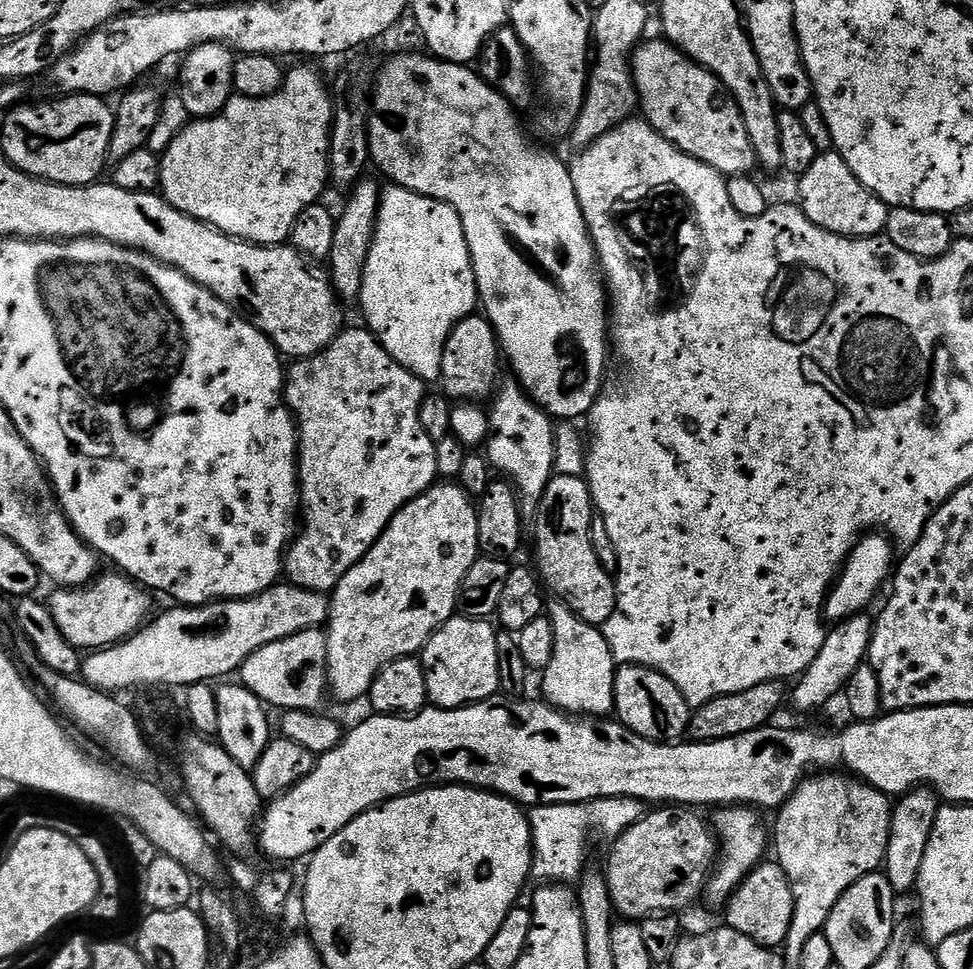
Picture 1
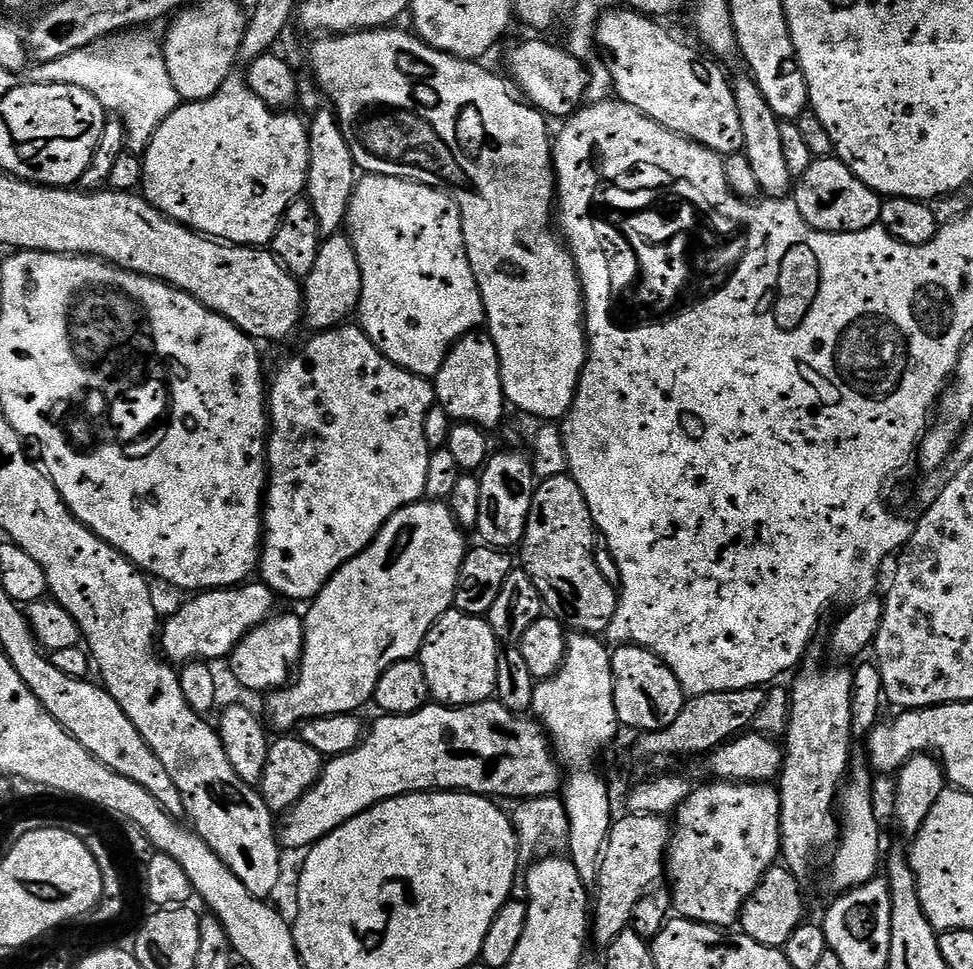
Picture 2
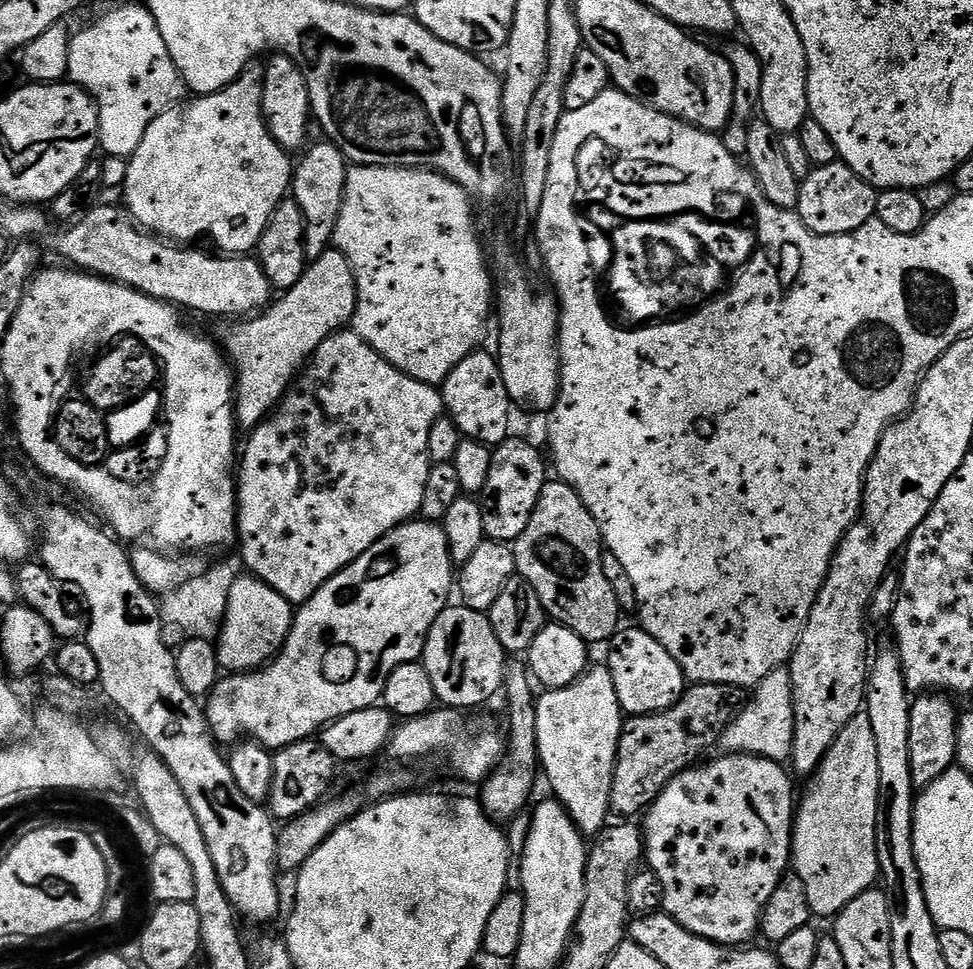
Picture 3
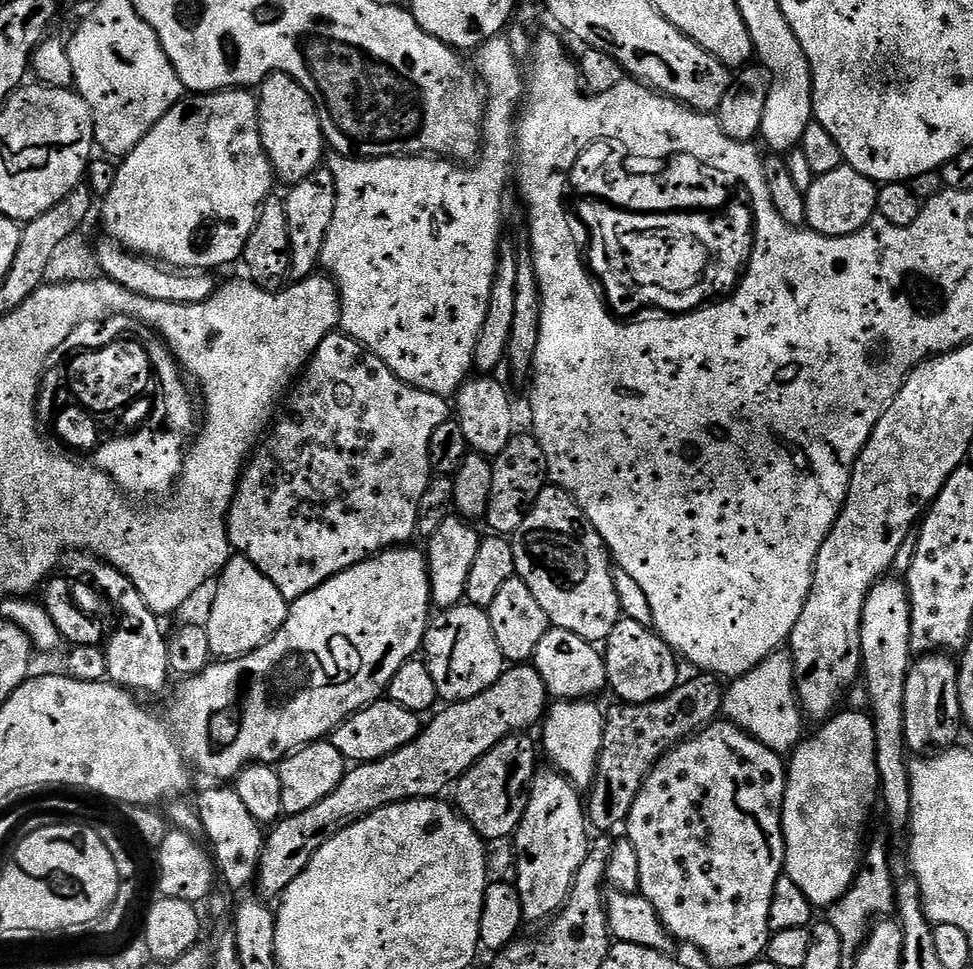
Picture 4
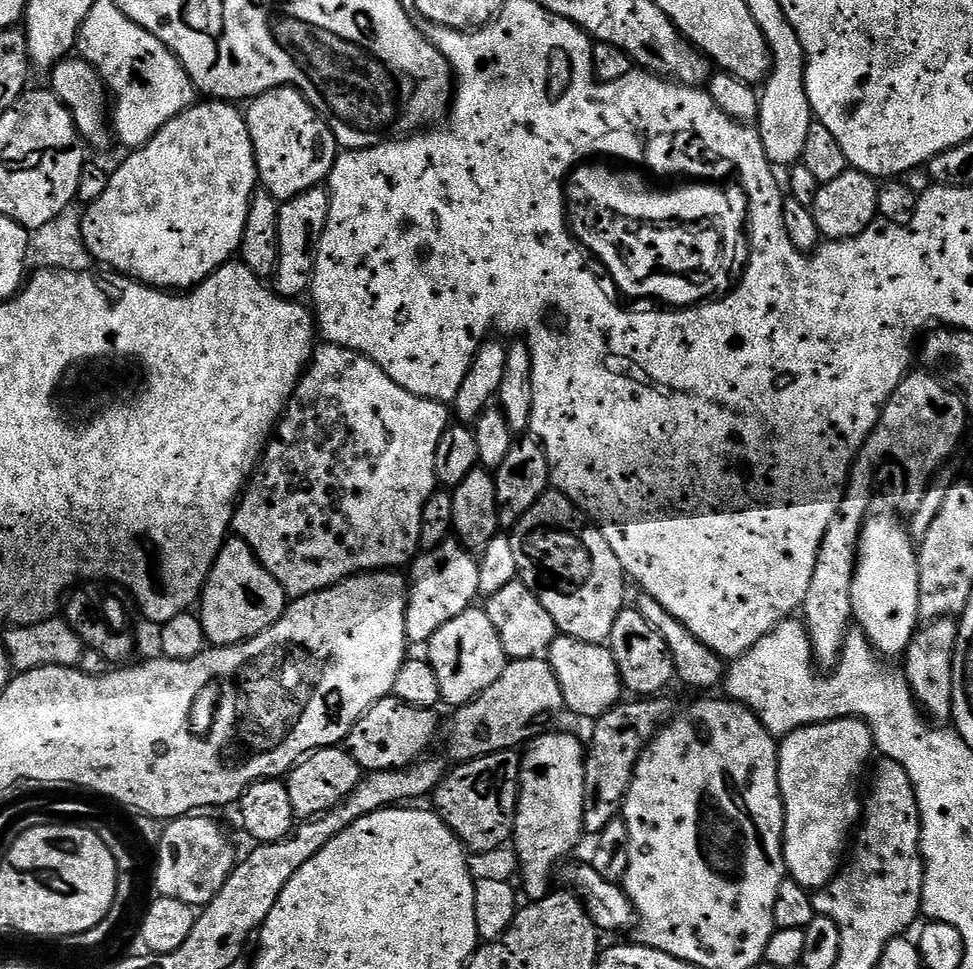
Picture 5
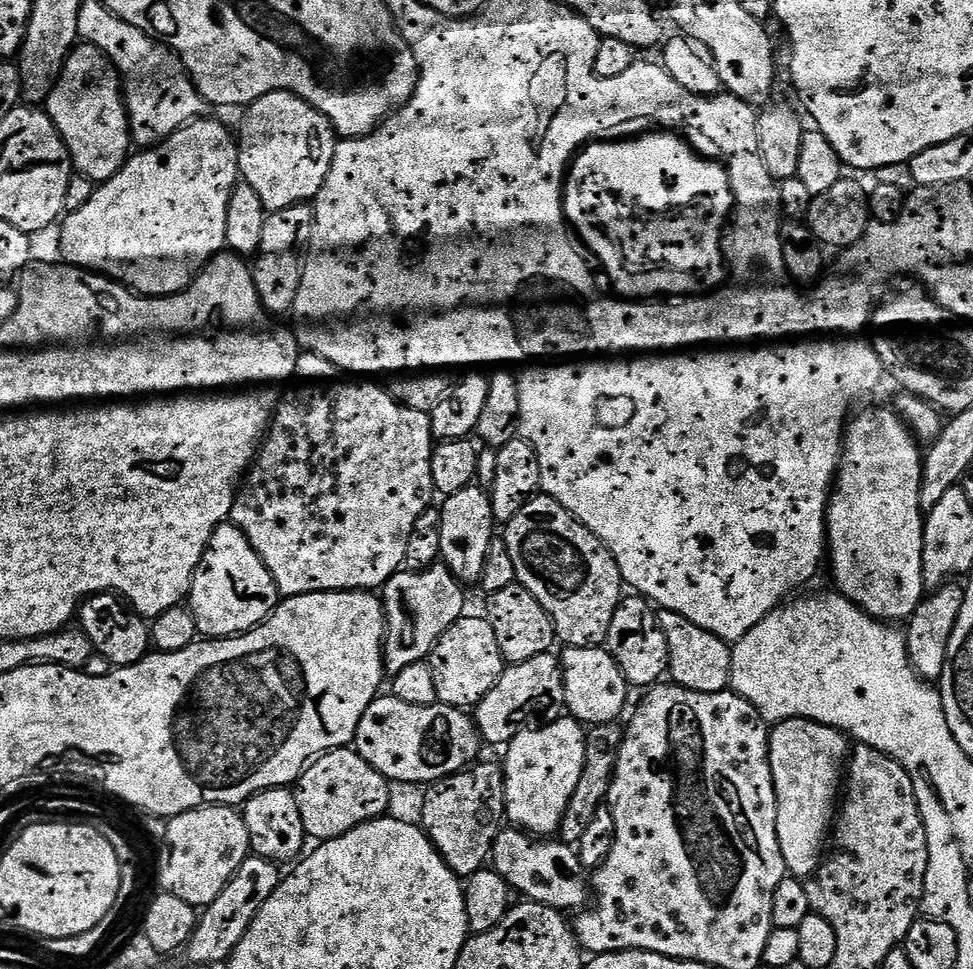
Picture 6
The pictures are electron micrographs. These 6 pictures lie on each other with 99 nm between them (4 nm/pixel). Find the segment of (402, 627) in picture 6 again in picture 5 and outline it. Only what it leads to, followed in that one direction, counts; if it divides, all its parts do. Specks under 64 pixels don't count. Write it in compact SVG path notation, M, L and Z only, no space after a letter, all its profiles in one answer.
M449 538L438 546L421 551L411 561L411 568L406 606L406 634L413 645L424 646L440 627L450 622L450 618L458 618L458 614L477 603L480 596L480 561L459 540Z

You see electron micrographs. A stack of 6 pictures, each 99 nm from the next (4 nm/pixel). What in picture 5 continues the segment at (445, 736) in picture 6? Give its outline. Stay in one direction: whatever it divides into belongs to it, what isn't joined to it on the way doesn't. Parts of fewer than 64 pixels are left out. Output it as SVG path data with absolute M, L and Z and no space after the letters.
M395 698L380 700L350 730L346 751L360 763L361 769L368 772L406 768L421 759L427 753L424 751L431 746L436 736L436 714L435 711L415 708Z

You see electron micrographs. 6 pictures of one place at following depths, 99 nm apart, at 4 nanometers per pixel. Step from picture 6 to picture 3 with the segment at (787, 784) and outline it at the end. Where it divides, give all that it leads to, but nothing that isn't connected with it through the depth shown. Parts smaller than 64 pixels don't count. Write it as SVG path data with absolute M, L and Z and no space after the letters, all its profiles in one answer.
M867 714L846 722L844 729L834 738L830 750L811 773L804 797L799 797L792 826L791 871L806 886L806 898L813 917L835 918L854 898L869 891L880 876L878 862L878 829L882 824L880 814L880 779L878 778L878 745L874 742L874 729Z

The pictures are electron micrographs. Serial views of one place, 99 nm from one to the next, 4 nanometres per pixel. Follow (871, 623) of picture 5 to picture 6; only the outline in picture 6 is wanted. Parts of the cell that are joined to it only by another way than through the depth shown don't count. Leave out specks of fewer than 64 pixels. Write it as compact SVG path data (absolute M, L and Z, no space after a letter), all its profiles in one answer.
M888 408L864 412L847 425L844 451L828 501L826 552L830 560L832 556L832 576L840 587L839 595L875 620L904 622L926 595L922 578L926 512L920 506L924 462L917 437Z

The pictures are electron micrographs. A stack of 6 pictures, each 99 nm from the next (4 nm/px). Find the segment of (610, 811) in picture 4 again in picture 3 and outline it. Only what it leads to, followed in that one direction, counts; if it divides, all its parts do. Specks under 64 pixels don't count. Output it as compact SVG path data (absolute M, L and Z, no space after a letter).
M692 684L685 687L674 706L649 716L628 716L620 729L616 751L611 811L620 818L639 817L677 774L693 767L707 748L715 749L720 735L732 722L732 696L734 690L728 684Z

